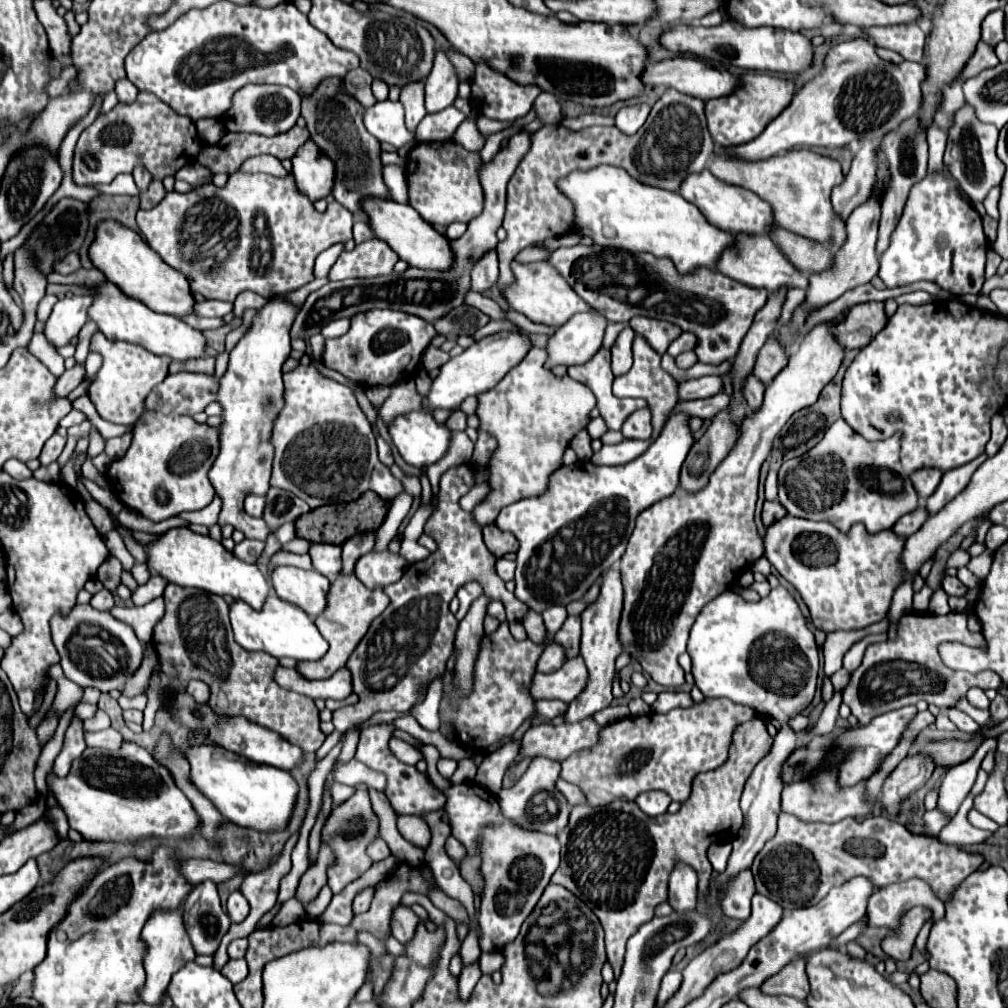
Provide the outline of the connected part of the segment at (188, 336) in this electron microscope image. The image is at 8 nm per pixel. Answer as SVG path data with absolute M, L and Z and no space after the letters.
M109 281L95 285L95 297L93 297L93 305L89 307L89 319L95 321L97 329L109 341L115 341L115 339L129 341L129 343L145 347L147 351L155 355L167 355L175 361L187 361L187 359L195 359L203 355L205 337L201 335L201 331L189 327L177 317L147 309L145 303L127 297L123 291L119 291L119 287L115 287Z

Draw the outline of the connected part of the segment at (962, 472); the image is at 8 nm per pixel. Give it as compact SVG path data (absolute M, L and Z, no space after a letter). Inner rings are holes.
M983 453L983 455L979 455L979 459L973 459L971 463L967 463L967 467L959 467L959 469L947 471L947 473L943 475L937 491L927 499L927 509L929 509L931 513L941 511L955 495L959 495L959 493L967 487L971 475L975 473L975 469L977 469L985 459L987 459L987 455Z

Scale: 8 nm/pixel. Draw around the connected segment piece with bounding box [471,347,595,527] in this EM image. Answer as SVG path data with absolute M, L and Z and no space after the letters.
M531 349L527 357L513 367L491 391L477 395L479 429L497 441L489 467L489 493L471 511L481 527L495 523L499 511L519 499L539 497L547 491L547 479L563 465L563 453L571 439L589 425L589 413L595 409L595 395L587 385L569 375L555 377L545 367L547 349Z

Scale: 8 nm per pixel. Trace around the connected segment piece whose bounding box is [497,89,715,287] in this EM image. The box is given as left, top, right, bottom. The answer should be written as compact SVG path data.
M667 89L661 95L661 99L653 105L647 123L635 135L623 135L617 127L567 131L563 125L547 125L535 131L531 151L521 159L507 185L507 211L503 219L507 239L497 245L501 269L499 287L505 287L513 281L509 263L521 249L537 241L575 231L573 205L555 187L557 179L569 175L575 169L587 171L597 165L615 165L623 167L633 179L645 185L679 191L679 185L687 175L703 171L713 155L713 149L715 143L707 131L703 101L683 95L675 89Z

